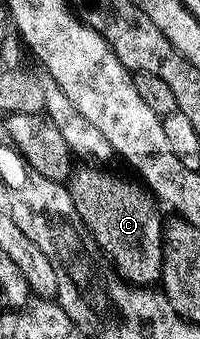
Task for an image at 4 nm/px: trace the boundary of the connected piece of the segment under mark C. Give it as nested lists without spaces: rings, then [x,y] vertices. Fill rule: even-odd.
[[[82,170],[77,174],[78,171],[69,179],[68,189],[72,204],[76,204],[79,223],[93,241],[94,238],[98,241],[97,249],[102,249],[110,257],[111,264],[115,266],[113,269],[129,285],[135,288],[153,287],[162,276],[164,225],[155,199],[145,189],[129,190],[94,170]]]

